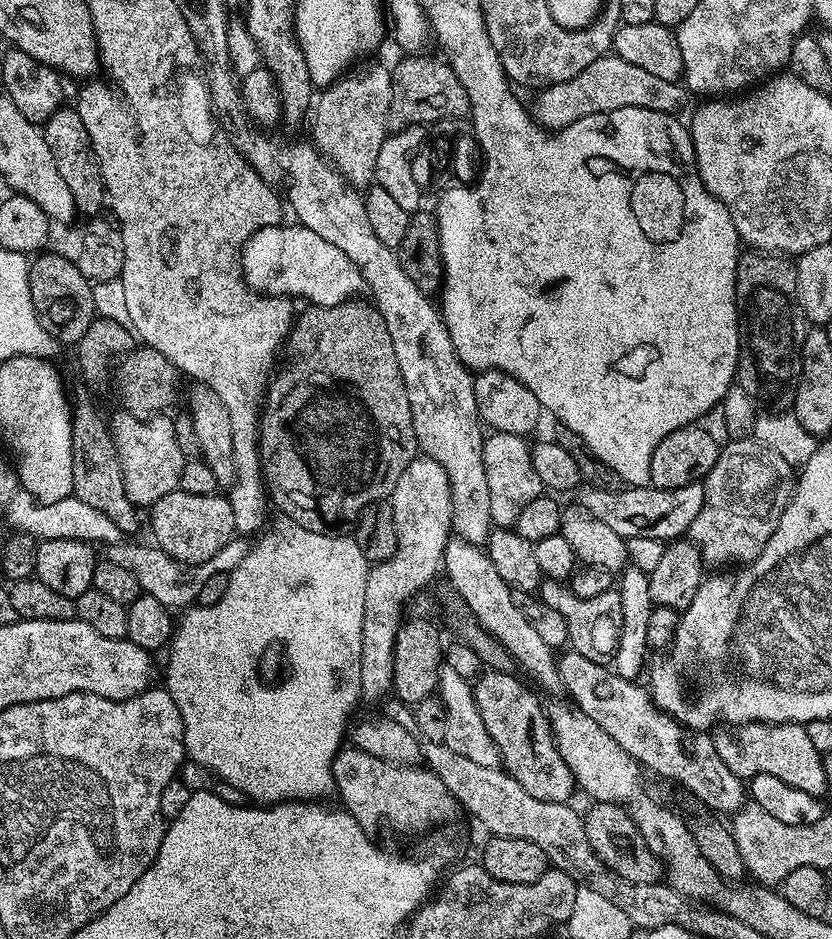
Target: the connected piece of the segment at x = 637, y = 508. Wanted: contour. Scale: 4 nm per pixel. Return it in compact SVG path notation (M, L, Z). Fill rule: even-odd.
M687 484L677 488L622 486L616 492L609 492L607 488L584 486L579 489L578 495L580 495L578 504L583 511L606 522L606 526L610 526L614 534L623 536L625 540L637 536L671 542L683 537L694 522L694 518L698 518L698 510L702 510L704 501L704 485Z

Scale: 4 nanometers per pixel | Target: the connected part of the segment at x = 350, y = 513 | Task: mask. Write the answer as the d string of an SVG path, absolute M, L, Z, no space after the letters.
M353 298L338 306L330 306L317 310L308 306L304 313L295 317L292 330L286 341L286 351L278 371L271 377L268 391L264 397L260 414L260 471L264 477L266 491L271 503L281 508L287 519L295 520L311 532L329 531L328 524L340 524L343 520L355 521L364 509L371 504L379 504L391 497L394 486L398 486L398 478L402 478L402 470L410 466L410 462L418 455L418 445L414 434L414 418L410 414L410 398L406 394L406 386L402 382L402 370L398 370L398 358L394 358L394 342L390 342L390 334L386 330L386 322L375 303L364 298Z

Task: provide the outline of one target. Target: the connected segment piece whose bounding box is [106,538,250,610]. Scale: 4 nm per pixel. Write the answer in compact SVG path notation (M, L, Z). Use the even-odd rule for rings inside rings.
M233 538L226 546L222 546L222 550L218 550L218 554L214 554L214 558L194 565L178 562L170 554L166 554L161 548L155 547L151 543L148 545L121 542L107 545L106 559L110 562L118 562L118 566L130 570L130 574L134 574L134 578L138 578L138 586L143 595L158 598L158 602L162 602L162 606L167 608L184 610L201 599L206 582L210 578L220 573L233 572L238 566L238 562L242 562L246 558L250 544L244 540L247 539Z

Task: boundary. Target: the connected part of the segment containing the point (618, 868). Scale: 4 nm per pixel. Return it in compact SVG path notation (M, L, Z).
M619 804L591 805L589 812L583 813L586 842L590 842L590 850L618 878L626 878L626 882L635 884L659 884L665 875L665 867L659 855L646 844L646 838L639 832L638 826L632 820L629 809Z

